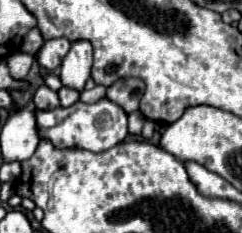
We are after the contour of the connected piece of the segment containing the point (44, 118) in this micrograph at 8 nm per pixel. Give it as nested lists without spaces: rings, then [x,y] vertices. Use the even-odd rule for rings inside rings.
[[[101,99],[93,105],[77,101],[67,109],[57,107],[55,111],[37,111],[37,119],[41,139],[51,139],[55,147],[79,147],[101,153],[115,147],[127,137],[127,113],[109,99]]]

